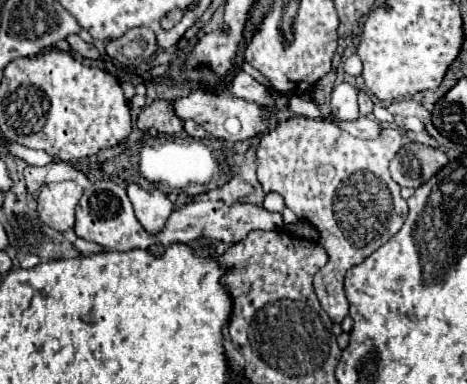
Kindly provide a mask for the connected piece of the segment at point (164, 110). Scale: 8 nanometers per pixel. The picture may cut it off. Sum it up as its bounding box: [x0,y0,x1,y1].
[137,99,183,135]

